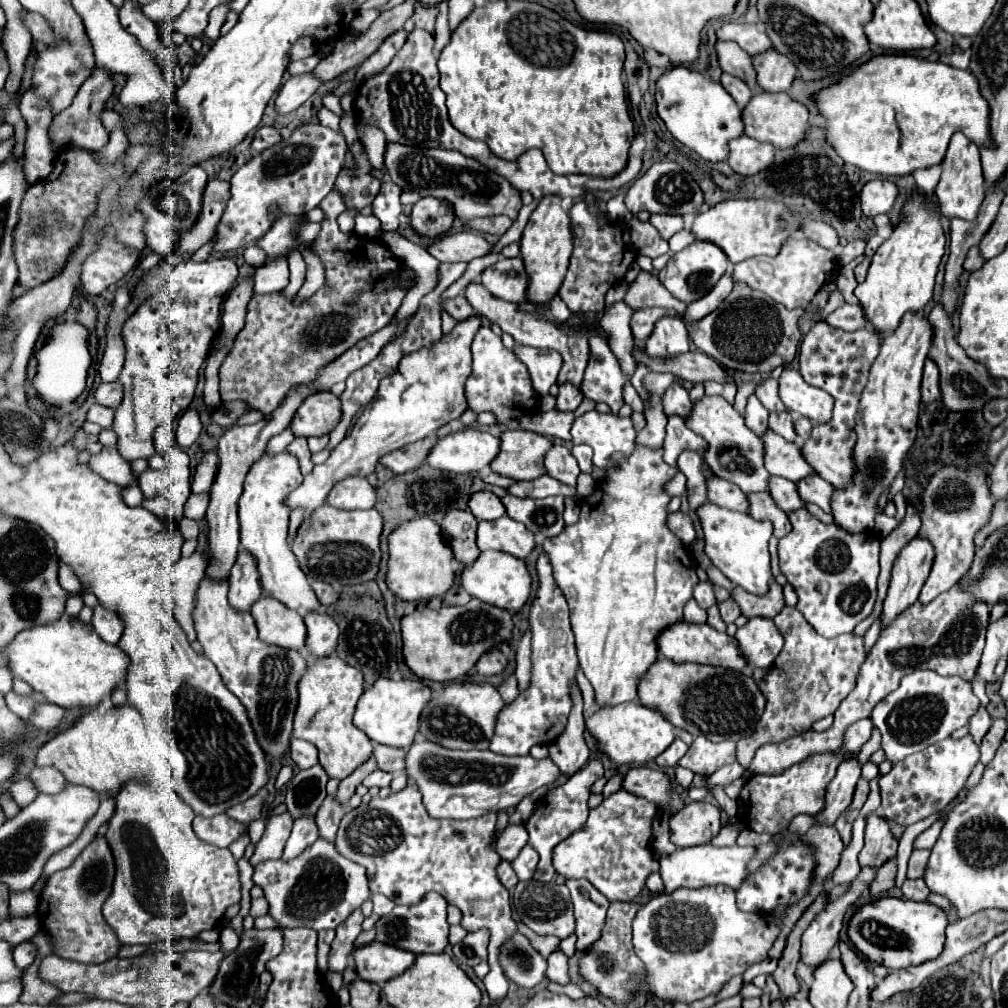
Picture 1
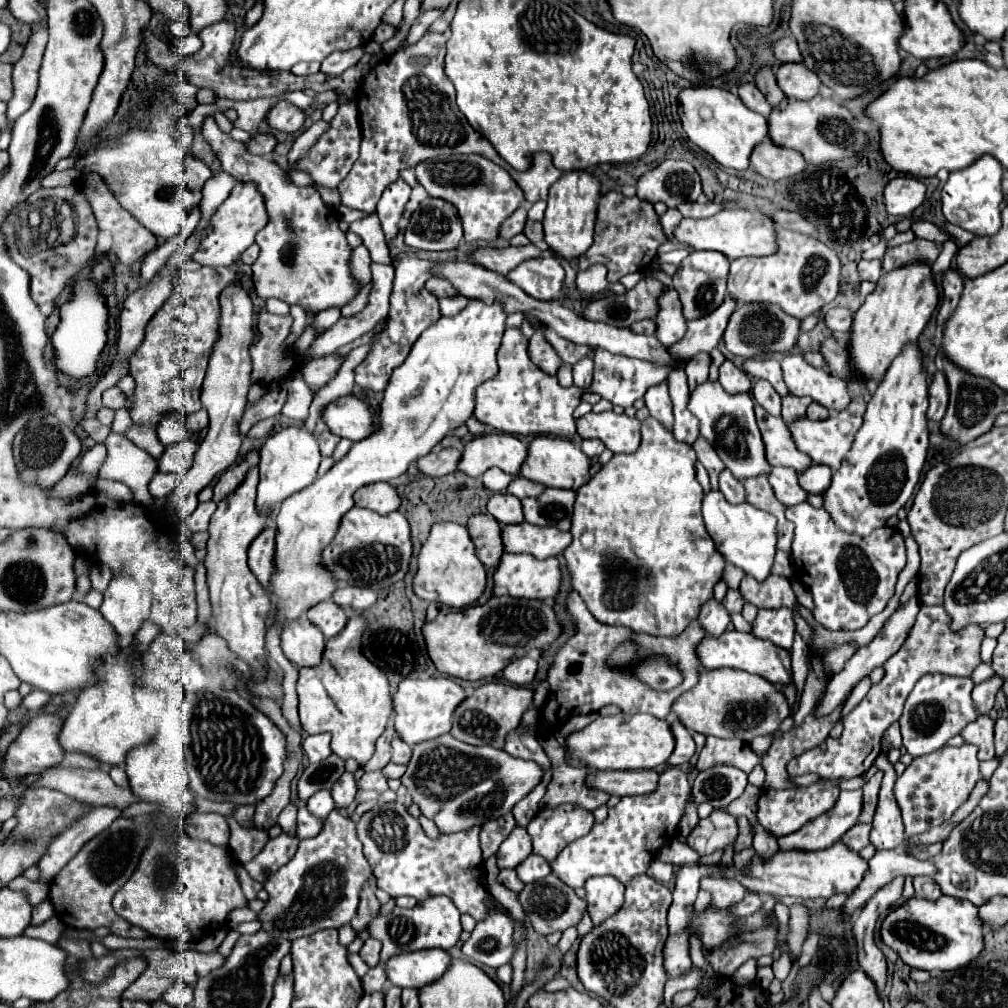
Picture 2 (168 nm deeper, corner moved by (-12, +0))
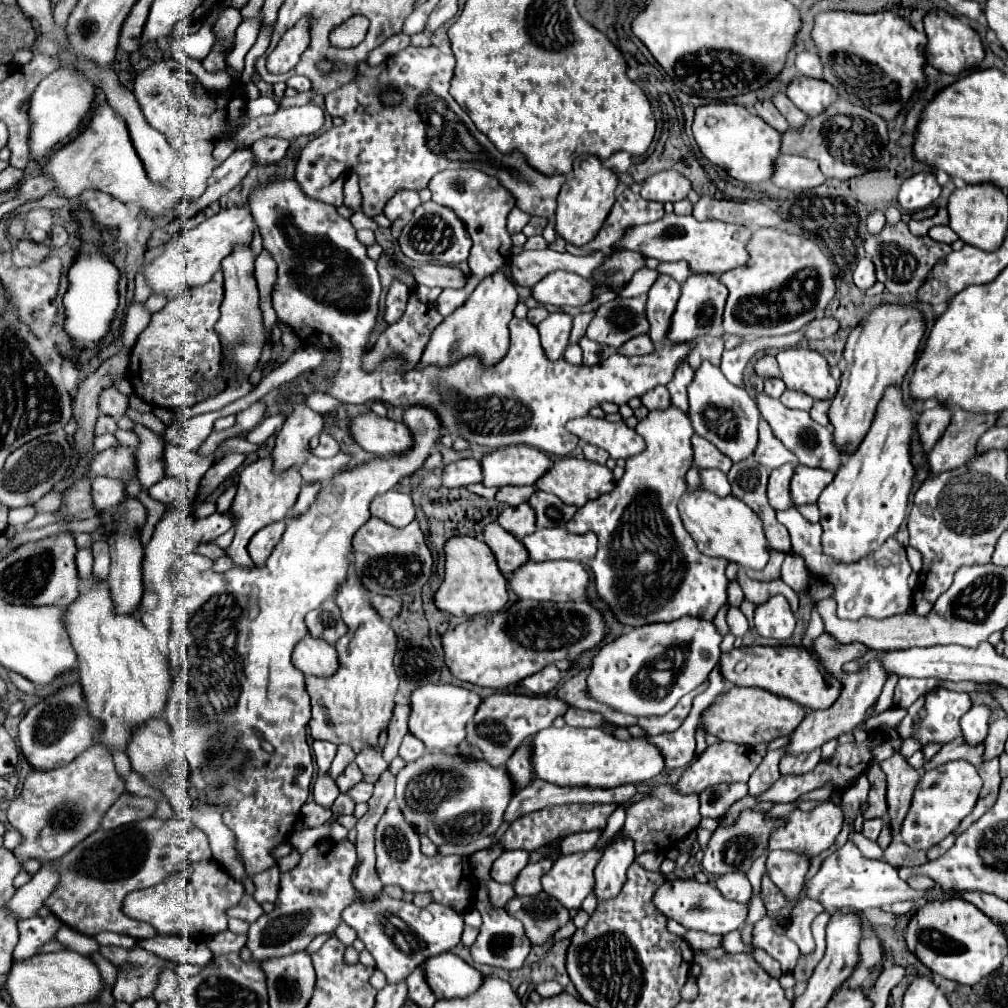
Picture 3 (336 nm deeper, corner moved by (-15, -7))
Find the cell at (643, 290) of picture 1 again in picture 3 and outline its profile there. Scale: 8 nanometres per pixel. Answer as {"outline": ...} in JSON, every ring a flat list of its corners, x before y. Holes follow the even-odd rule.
{"outline":[[637,295,629,299,621,297,601,305,587,327,587,337,617,349,631,337,649,333,645,303,647,295]]}

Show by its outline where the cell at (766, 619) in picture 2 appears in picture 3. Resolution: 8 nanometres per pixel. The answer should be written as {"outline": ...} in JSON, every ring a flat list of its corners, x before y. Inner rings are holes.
{"outline":[[783,595,771,597,767,603,755,609,755,629,767,639,789,639,795,629,795,617]]}

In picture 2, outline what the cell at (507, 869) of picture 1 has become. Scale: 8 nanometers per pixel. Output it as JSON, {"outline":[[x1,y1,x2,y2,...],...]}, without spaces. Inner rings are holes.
{"outline":[[500,870,498,882,500,882,502,886,506,886,508,890,512,890,512,892,520,892,520,890,524,888,524,884,518,880,518,876,516,876,514,870]]}

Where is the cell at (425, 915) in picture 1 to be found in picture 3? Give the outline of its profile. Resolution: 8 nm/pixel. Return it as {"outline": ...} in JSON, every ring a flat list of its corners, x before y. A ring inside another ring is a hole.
{"outline":[[385,893,373,903,355,899,355,903,343,911,343,921,357,931,357,937,375,957,377,969,385,973,389,985,405,981,415,967,427,961,427,957,451,951,461,943,463,933,463,917,453,909,439,903,429,903,425,909,417,909,413,903,389,899]]}

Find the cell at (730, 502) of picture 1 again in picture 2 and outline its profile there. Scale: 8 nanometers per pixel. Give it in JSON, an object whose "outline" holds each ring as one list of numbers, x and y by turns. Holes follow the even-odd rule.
{"outline":[[722,470,722,472,720,472,718,484,720,484,720,492,724,494,724,498,726,498,728,502,740,504,740,502,746,500,746,498,744,498,744,486,742,486,742,482,736,480,730,470]]}

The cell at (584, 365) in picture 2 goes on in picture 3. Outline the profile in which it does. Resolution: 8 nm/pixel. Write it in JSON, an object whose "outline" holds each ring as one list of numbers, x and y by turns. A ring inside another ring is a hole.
{"outline":[[583,337,579,341,579,347,583,349,583,365,587,365,587,367,597,365,599,361,605,361,611,353,617,351,617,349,607,347,607,345,599,345,599,343,595,343,595,341,587,339,587,337]]}

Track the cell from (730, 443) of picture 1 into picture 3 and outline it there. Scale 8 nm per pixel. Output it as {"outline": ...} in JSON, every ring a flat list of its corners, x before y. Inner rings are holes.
{"outline":[[709,361,701,363,689,385,689,419,697,435,711,441,723,455,731,457,733,463,739,463,755,453,759,417,761,413,755,399,745,389,729,383,721,369]]}

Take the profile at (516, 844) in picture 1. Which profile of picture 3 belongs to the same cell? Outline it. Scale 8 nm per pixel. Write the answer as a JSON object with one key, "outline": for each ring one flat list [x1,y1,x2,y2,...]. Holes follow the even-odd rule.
{"outline":[[505,851,491,869,491,877,497,883,513,883,519,871,529,863,529,853,527,851]]}

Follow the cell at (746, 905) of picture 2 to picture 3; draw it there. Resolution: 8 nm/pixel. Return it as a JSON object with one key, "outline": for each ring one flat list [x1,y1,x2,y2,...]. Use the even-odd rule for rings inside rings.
{"outline":[[667,879,655,893,655,907,665,917,679,921,687,929,699,929,699,931,717,933,717,935,727,935,729,931,741,929,747,919,747,913,749,913,747,905,727,901,727,899,723,899,723,895,719,893,717,887,713,887,709,883,701,885,695,879]]}

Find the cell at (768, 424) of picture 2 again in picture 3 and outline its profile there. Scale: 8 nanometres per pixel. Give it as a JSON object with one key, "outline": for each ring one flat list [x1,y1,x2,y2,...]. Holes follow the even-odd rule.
{"outline":[[763,419,759,423,759,445,755,449,755,461,765,465,767,469,779,469,785,463,793,463,795,467,799,465,797,457,773,435,771,427]]}

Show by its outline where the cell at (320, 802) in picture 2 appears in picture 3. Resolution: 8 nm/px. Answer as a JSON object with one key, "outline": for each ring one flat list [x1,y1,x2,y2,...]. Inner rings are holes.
{"outline":[[321,773,319,779,317,779,317,783,315,783,315,787,313,787,313,795,315,795,315,801,319,805,323,805,323,807,329,809,329,807,333,807,335,799,339,795,339,789,337,789,337,785,335,785,335,781,331,777,327,777,325,773]]}

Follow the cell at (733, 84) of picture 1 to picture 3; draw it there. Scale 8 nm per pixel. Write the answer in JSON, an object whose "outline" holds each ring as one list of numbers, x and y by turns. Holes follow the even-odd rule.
{"outline":[[757,101,755,103,755,111,757,111,757,115,765,121,765,123,769,123,773,129,777,129,779,133,783,133,785,129,787,129,787,121,785,121,785,117,775,109,775,105,771,103,771,101]]}

